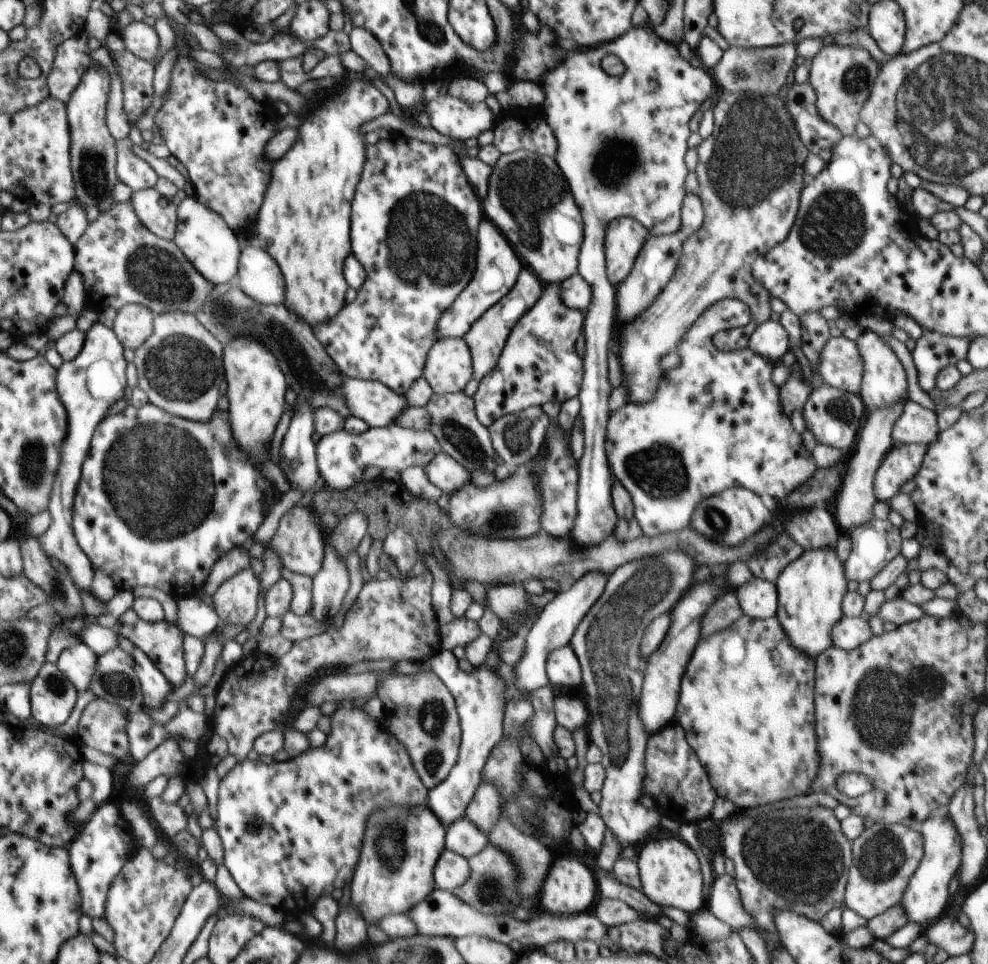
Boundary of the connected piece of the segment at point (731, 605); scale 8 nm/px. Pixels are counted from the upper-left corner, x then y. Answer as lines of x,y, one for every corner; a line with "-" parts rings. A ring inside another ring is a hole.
735,592
720,594
702,617
701,637
708,638
716,632
730,628
734,621
742,618
742,616
744,616
744,612
740,608

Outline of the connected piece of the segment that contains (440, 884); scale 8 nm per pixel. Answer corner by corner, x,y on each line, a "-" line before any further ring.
445,848
434,866
436,888
453,891
470,878
470,873
470,864
468,864
467,858

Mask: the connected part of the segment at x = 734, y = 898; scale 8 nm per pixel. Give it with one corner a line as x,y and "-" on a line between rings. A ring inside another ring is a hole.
727,873
715,877
706,908
734,931
738,932
741,927
750,927
756,929
763,937
763,932
756,928
752,916
744,910
735,878

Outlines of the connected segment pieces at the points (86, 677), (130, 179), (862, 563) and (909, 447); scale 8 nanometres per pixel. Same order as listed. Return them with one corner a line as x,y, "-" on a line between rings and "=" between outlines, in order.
84,643
66,648
55,664
75,685
76,690
84,692
90,688
98,655
=
129,136
118,143
118,166
119,182
137,190
155,188
159,182
156,171
142,157
135,153
135,146
=
862,524
851,531
852,552
844,562
844,572
848,580
872,580
884,570
888,562
890,546
884,536
880,536
872,524
=
894,444
876,471
873,484
876,500
889,503
900,493
902,486
920,470
926,453
924,444

